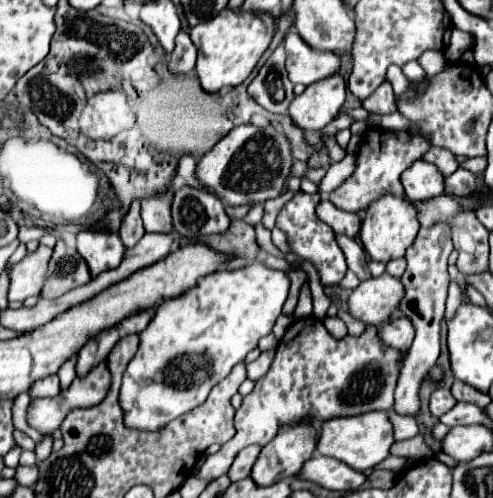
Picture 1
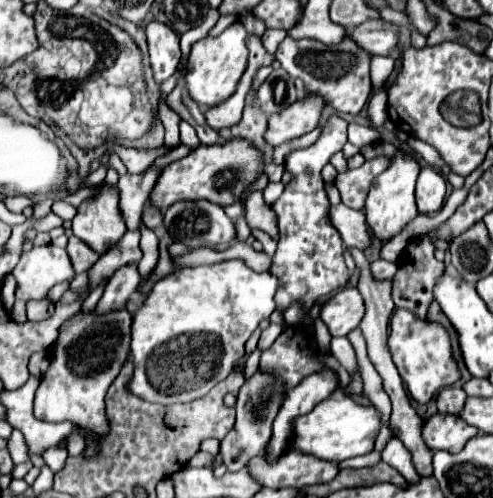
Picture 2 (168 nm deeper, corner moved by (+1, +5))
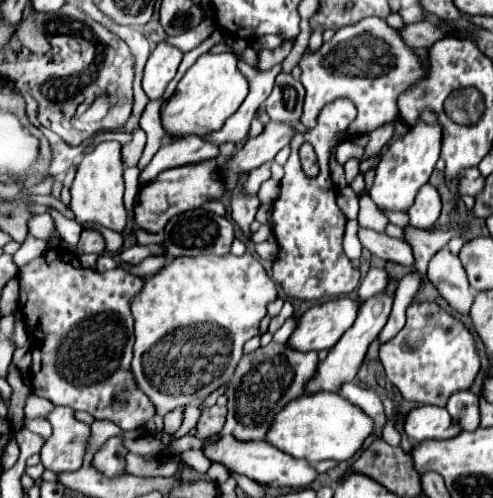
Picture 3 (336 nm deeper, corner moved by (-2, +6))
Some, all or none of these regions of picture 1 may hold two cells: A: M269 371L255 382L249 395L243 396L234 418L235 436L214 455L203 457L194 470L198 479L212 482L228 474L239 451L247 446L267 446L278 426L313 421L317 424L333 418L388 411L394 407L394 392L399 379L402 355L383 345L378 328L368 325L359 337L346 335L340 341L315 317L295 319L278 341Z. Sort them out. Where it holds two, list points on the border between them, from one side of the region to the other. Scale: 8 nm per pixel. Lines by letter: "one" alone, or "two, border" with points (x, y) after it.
A: one

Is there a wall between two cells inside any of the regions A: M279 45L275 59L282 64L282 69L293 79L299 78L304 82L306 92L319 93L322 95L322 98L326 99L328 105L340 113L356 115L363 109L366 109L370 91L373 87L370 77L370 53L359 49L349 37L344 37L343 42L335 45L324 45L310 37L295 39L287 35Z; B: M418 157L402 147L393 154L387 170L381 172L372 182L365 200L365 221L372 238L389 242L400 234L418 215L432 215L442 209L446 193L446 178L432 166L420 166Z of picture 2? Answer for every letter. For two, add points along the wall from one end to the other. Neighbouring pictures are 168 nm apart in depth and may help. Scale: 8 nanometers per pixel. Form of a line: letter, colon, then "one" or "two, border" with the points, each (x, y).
A: one
B: two, border (421, 167), (417, 173), (414, 185), (414, 199), (419, 214)

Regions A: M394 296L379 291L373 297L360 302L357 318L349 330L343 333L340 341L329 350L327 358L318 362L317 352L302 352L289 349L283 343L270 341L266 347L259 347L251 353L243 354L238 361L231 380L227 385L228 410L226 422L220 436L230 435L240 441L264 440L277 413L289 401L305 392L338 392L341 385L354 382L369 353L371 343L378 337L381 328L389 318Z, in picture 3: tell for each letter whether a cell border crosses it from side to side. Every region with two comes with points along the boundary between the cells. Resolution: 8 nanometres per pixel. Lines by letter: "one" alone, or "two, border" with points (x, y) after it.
A: two, border (318, 362), (313, 377), (306, 385), (306, 391)

